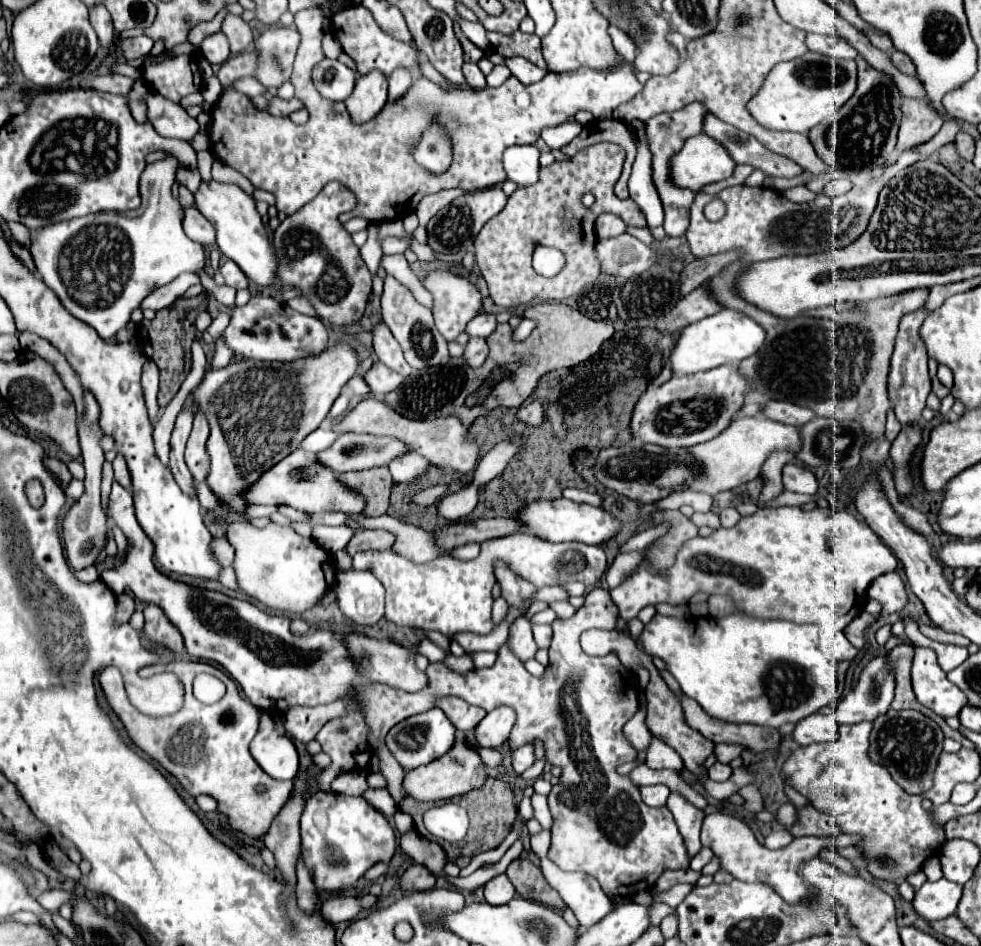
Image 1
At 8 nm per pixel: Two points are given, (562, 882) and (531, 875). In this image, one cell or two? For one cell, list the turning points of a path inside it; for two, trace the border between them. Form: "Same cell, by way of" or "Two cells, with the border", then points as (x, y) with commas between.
Two cells, with the border (540, 866), (546, 881), (558, 891), (567, 907)

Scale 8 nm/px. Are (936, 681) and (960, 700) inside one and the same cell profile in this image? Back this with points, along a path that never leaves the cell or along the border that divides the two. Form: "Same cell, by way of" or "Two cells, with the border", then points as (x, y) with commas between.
Same cell, by way of (943, 696)

